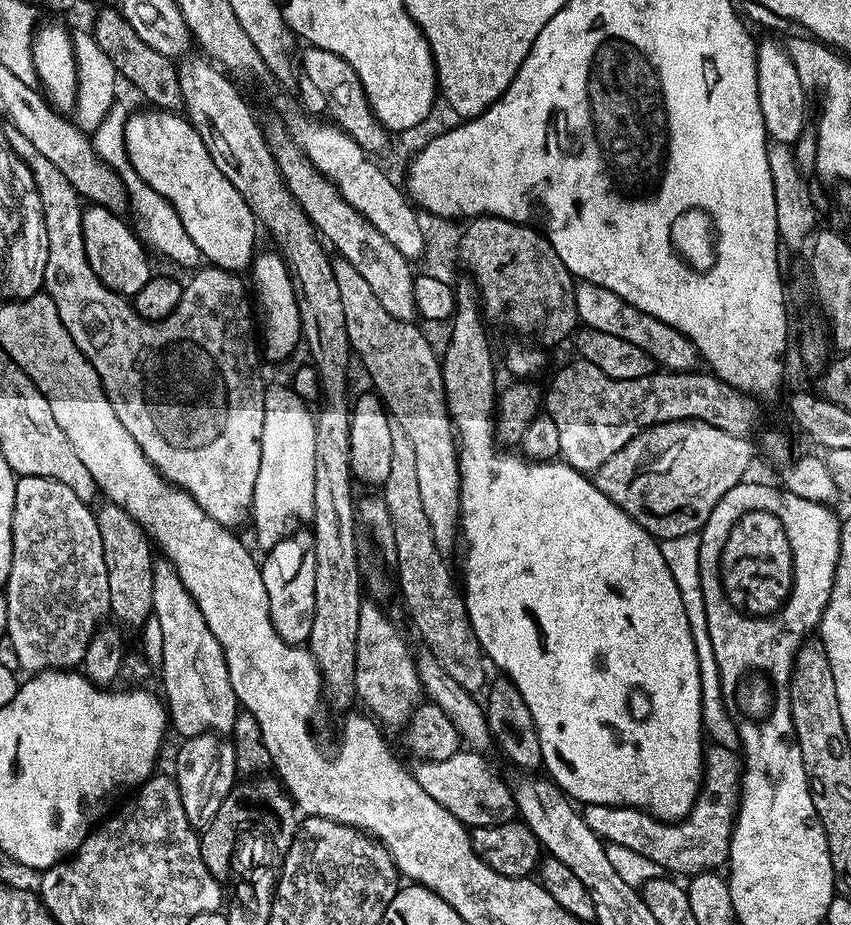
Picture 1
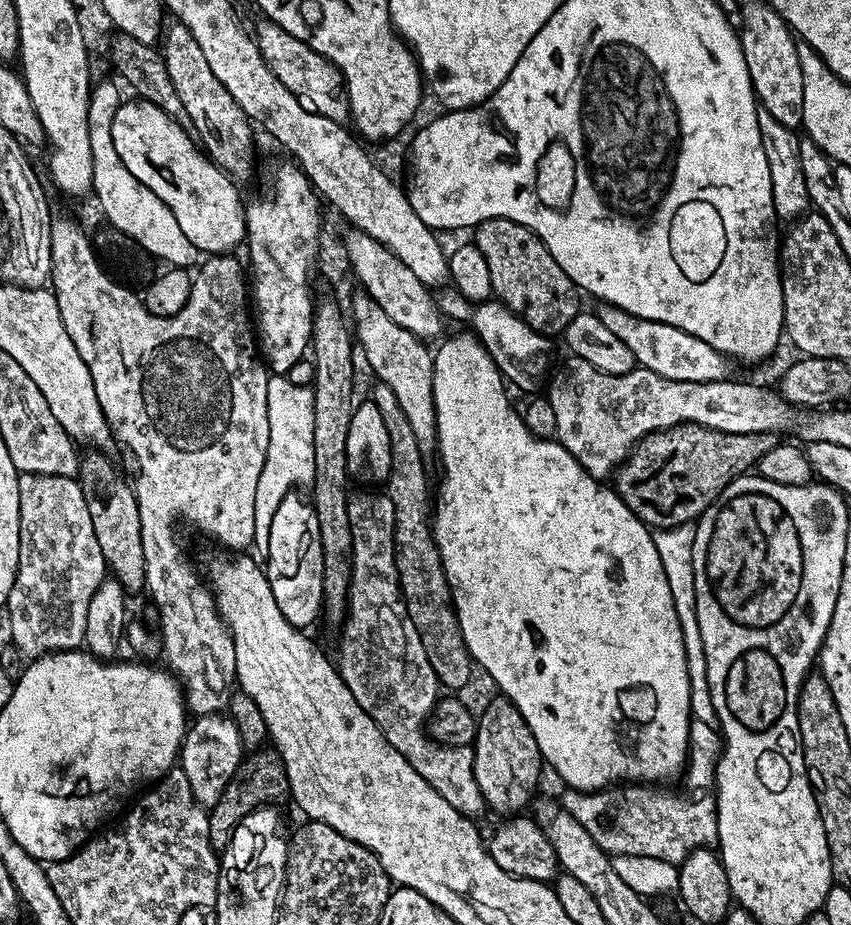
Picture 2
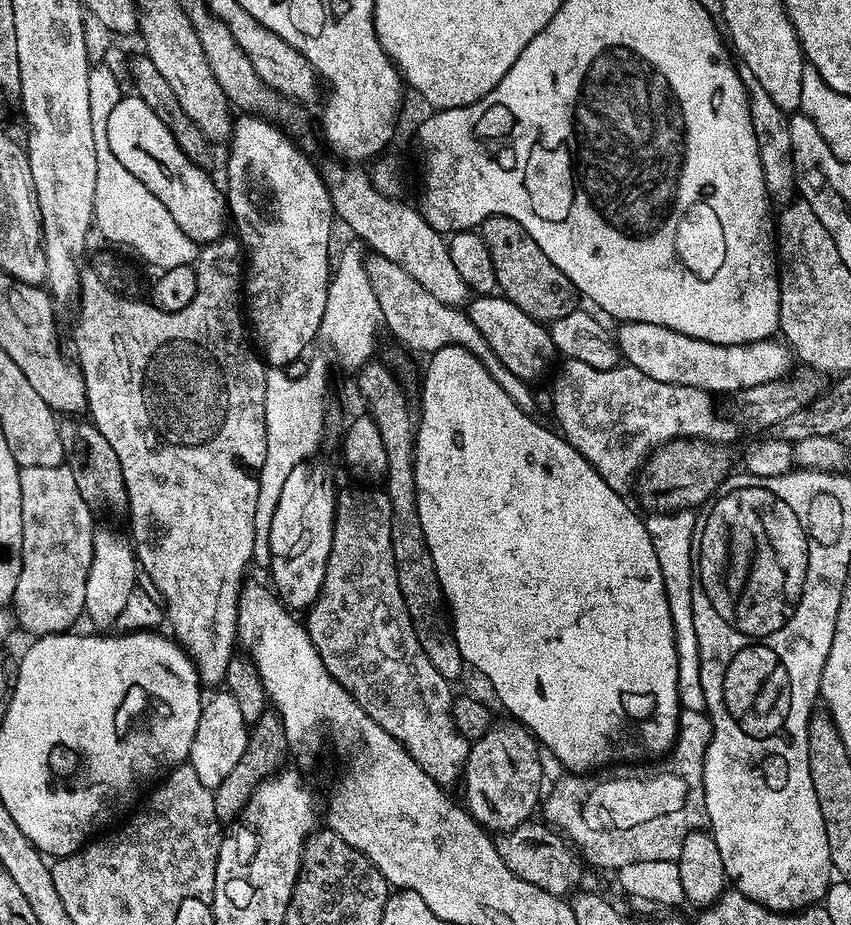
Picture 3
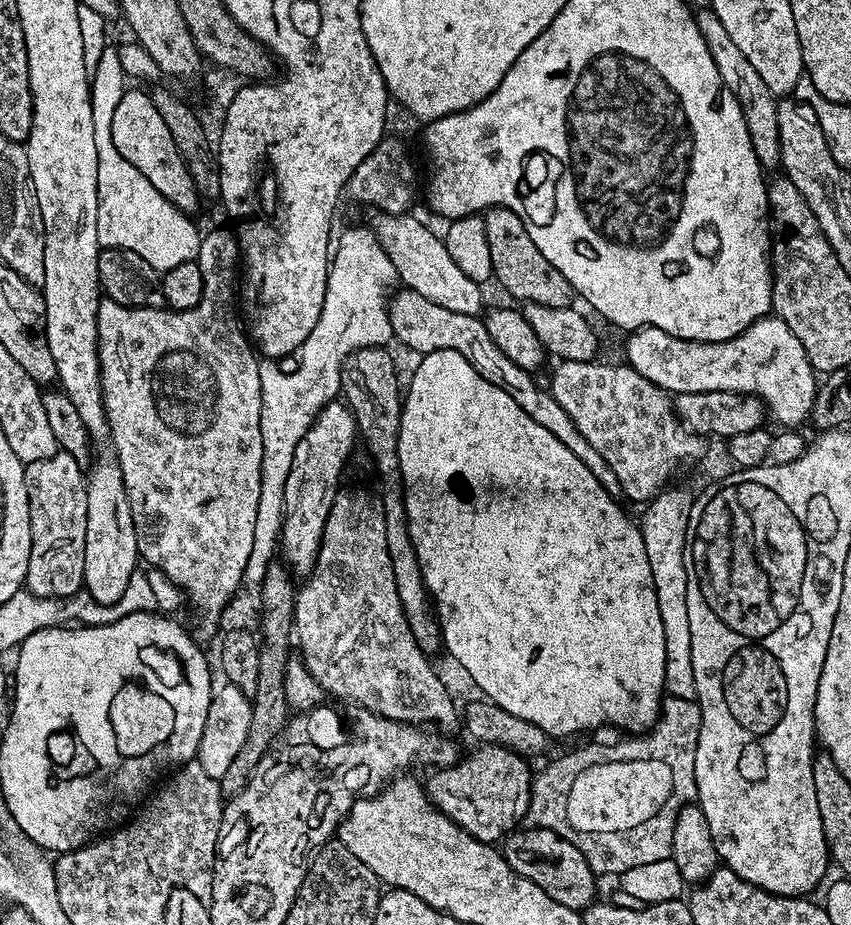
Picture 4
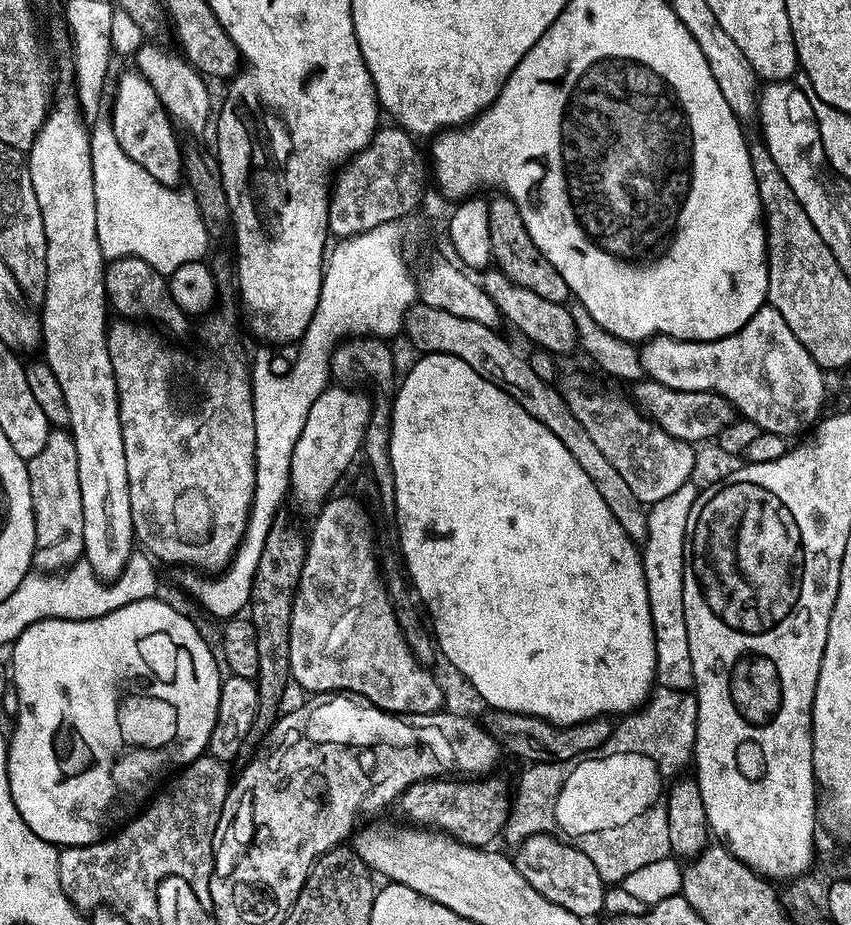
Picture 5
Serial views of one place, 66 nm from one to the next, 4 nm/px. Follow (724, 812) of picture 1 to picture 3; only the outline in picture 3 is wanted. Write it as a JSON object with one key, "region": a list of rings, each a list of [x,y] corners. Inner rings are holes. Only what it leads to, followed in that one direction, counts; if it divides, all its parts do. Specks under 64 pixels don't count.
{"region":[[[683,709],[680,714],[680,729],[676,731],[676,742],[672,745],[665,758],[652,762],[650,766],[622,766],[606,776],[590,778],[584,774],[564,774],[560,781],[552,788],[552,793],[545,795],[542,800],[542,812],[544,808],[543,819],[547,821],[553,829],[559,830],[581,853],[588,855],[588,860],[592,864],[597,864],[600,868],[612,868],[618,870],[622,866],[630,866],[630,862],[658,862],[659,860],[674,860],[680,853],[680,843],[686,838],[690,831],[699,829],[705,823],[704,814],[704,783],[702,774],[704,773],[704,754],[706,746],[712,741],[712,719],[708,717],[707,711]]]}

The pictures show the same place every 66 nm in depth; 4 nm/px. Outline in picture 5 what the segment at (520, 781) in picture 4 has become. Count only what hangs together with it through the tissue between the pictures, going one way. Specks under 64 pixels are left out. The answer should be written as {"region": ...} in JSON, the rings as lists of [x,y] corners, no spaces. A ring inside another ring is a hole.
{"region":[[[441,778],[423,780],[411,784],[399,800],[395,811],[400,811],[401,821],[412,826],[430,828],[446,832],[461,844],[473,844],[475,848],[491,845],[495,836],[499,837],[508,823],[510,788],[493,778]]]}

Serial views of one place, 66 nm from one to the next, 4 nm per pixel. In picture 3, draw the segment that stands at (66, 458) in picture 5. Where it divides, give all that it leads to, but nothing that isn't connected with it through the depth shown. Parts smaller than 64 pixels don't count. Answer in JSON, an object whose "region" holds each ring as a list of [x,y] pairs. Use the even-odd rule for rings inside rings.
{"region":[[[67,463],[58,466],[30,466],[29,468],[21,468],[20,477],[18,478],[18,486],[22,490],[22,570],[18,574],[18,586],[14,590],[11,603],[16,604],[14,607],[14,620],[17,625],[20,624],[29,632],[29,637],[39,638],[42,636],[55,636],[64,634],[69,631],[68,628],[76,619],[84,616],[84,603],[86,602],[86,580],[90,574],[90,562],[94,554],[94,534],[97,525],[92,524],[92,516],[94,510],[84,501],[82,494],[78,490],[78,482],[74,482],[74,474],[68,468]]]}

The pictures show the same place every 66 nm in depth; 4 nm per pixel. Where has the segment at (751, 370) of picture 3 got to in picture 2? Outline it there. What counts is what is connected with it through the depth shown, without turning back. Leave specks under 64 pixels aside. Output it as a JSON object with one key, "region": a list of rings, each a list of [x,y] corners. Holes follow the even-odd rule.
{"region":[[[601,303],[599,307],[598,315],[602,326],[611,330],[617,336],[618,342],[630,346],[639,367],[654,370],[654,374],[678,382],[714,382],[729,379],[729,357],[702,342],[702,338],[694,338],[694,334],[686,334],[686,330],[678,330],[678,326],[670,326],[666,322],[638,318],[612,304]]]}

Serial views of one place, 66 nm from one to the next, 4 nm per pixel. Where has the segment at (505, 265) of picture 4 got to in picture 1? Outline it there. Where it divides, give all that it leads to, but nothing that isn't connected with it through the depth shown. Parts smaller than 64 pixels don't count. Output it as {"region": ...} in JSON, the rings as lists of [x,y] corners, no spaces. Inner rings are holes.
{"region":[[[491,214],[473,219],[469,224],[472,225],[463,229],[458,260],[472,271],[468,272],[479,289],[483,315],[489,321],[501,320],[502,323],[509,324],[516,332],[533,332],[537,340],[535,343],[540,346],[560,344],[568,335],[569,339],[578,328],[577,281],[572,273],[566,270],[562,258],[558,258],[548,237],[535,227],[516,224],[513,220]]]}

